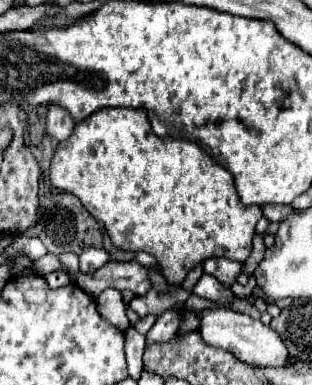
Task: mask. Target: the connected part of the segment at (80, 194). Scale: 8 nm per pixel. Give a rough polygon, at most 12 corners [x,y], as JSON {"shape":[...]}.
{"shape":[[132,107],[78,121],[50,181],[168,285],[246,261],[258,205]]}

